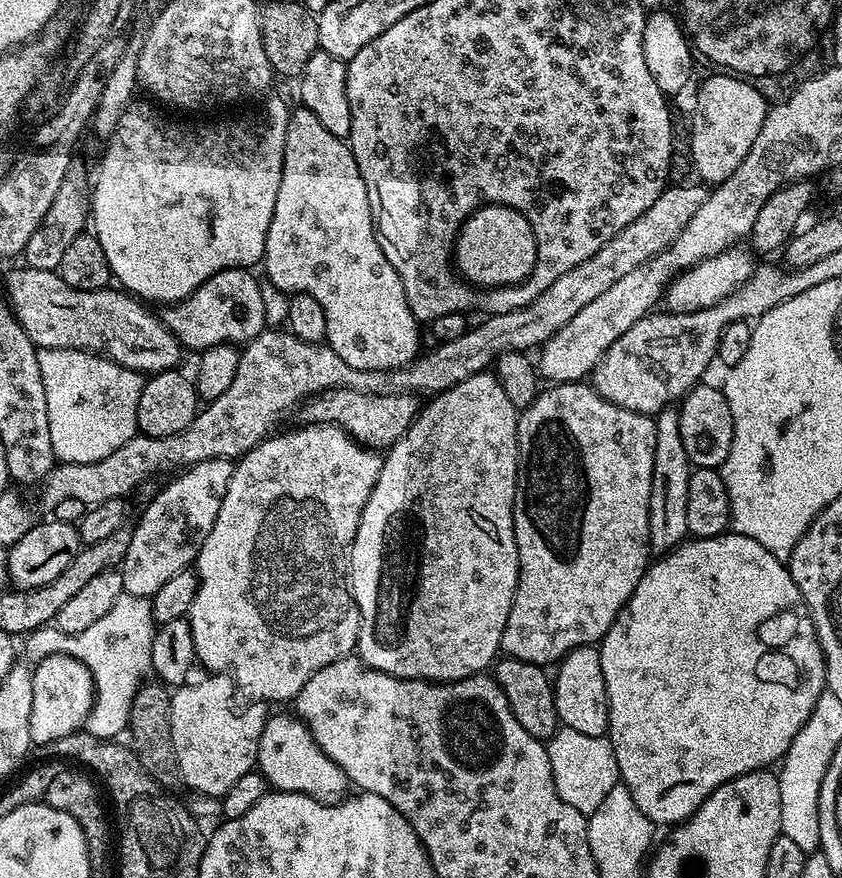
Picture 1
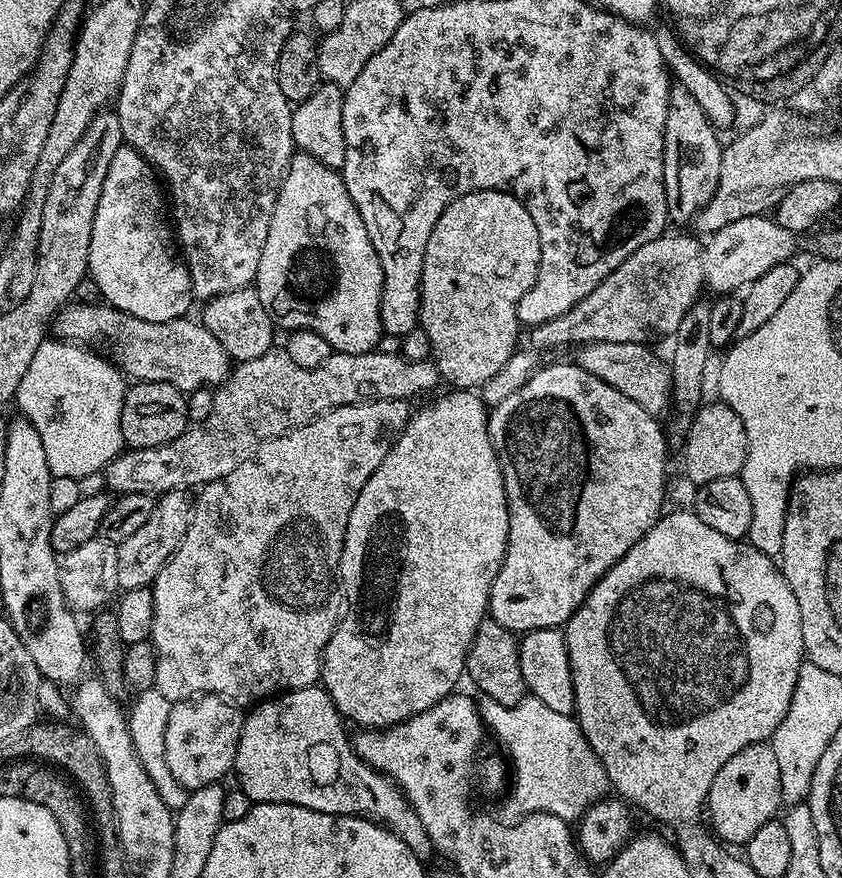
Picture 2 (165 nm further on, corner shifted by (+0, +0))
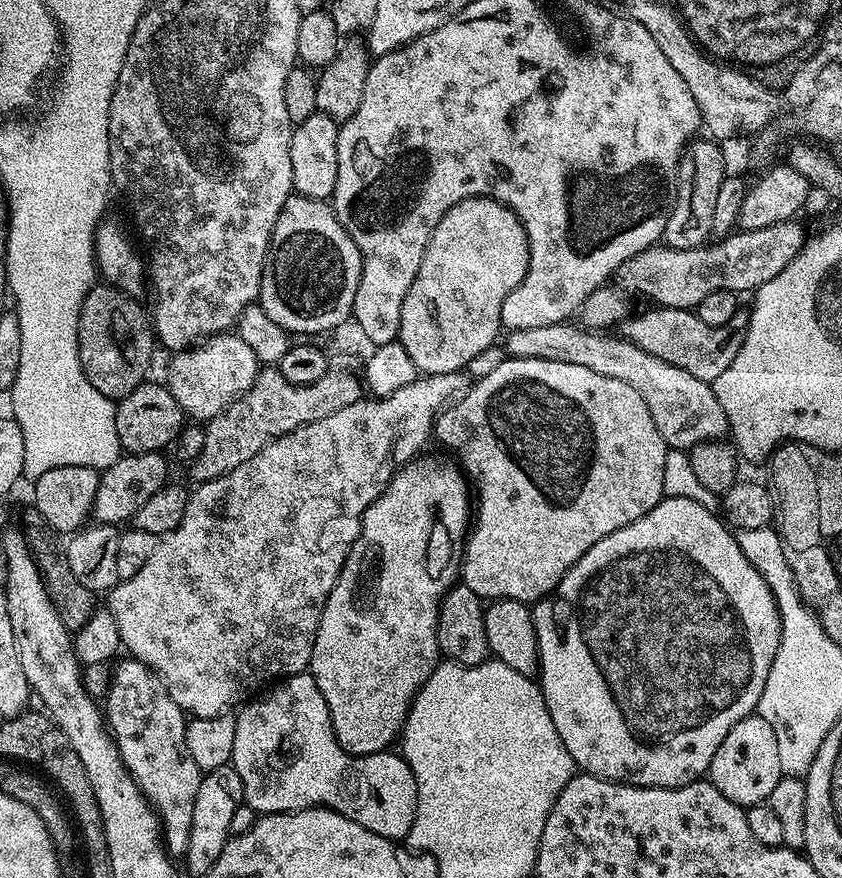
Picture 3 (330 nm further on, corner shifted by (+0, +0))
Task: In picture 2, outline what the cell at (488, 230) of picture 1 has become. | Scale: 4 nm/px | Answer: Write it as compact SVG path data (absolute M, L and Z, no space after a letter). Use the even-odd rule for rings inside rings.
M498 190L464 192L454 202L450 202L450 206L446 206L442 218L438 218L434 230L430 230L430 242L426 242L426 254L422 262L422 278L420 279L420 324L430 338L432 351L430 359L440 372L441 381L449 380L452 383L449 385L456 390L479 390L490 378L494 378L494 374L498 374L498 370L502 370L502 366L506 366L506 362L510 362L510 358L518 350L516 339L519 341L522 336L522 325L516 313L516 307L522 294L526 294L530 286L534 286L539 265L538 226L534 226L534 218L530 218L530 210L526 210L526 206L517 196Z

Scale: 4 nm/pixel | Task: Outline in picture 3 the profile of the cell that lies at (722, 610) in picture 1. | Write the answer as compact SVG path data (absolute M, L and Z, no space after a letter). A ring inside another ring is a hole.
M665 496L658 502L658 506L654 506L654 510L642 514L642 518L622 526L622 530L614 530L614 534L606 534L606 538L602 538L602 542L594 542L594 546L590 546L590 550L586 550L586 554L582 554L582 558L578 558L578 562L574 562L571 570L560 579L558 591L536 601L531 605L531 609L534 634L538 638L538 650L540 651L540 671L538 673L540 692L544 695L546 710L550 710L550 718L554 720L554 730L558 730L558 735L562 738L563 745L569 750L575 767L581 773L589 776L614 780L618 784L636 784L639 788L677 788L701 779L707 773L710 762L714 758L714 750L718 750L718 746L722 746L722 738L726 738L726 734L730 734L730 730L734 730L734 726L738 726L738 722L742 722L742 718L753 715L759 709L762 690L766 686L766 678L770 674L774 654L778 654L780 645L780 615L776 599L770 586L766 586L762 574L758 574L758 570L754 570L754 566L750 566L750 558L746 558L746 554L742 554L739 539L733 535L729 525L713 509L692 501L690 498L680 496Z

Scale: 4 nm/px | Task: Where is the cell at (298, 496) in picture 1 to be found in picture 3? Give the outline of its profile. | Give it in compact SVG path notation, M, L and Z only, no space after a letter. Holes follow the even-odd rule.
M458 372L437 376L421 375L414 382L410 382L410 386L402 386L402 390L394 390L392 396L362 398L330 414L330 418L318 418L318 422L310 422L298 430L287 432L284 436L277 436L269 444L262 446L262 450L258 450L254 458L242 462L242 466L234 466L234 470L223 472L218 478L203 481L197 487L200 489L189 495L186 514L182 522L178 522L178 530L174 530L157 543L150 558L146 558L146 566L142 566L142 570L138 570L134 578L119 581L116 587L107 593L106 608L111 612L114 622L118 622L120 642L126 652L128 648L127 655L133 660L142 661L151 672L160 677L170 698L178 702L178 706L184 713L192 718L223 716L229 710L239 709L249 697L259 693L265 686L283 677L309 671L314 638L318 634L318 622L322 618L326 598L330 598L330 590L334 590L338 582L338 574L354 542L360 537L360 519L364 517L364 511L384 493L385 486L392 480L392 475L398 471L398 466L409 463L417 455L415 452L428 439L430 441L433 439L437 416L449 404L464 395L466 383L464 384L463 379L465 380L465 377Z

